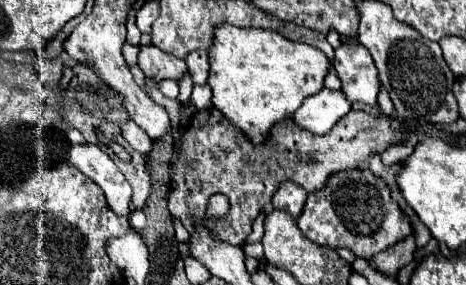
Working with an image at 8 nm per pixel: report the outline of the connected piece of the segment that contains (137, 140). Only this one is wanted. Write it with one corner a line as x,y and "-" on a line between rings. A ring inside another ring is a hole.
133,120
125,122
123,128
121,128
121,132
123,132
123,138
125,138
139,154
143,154
143,158
149,156
149,152
151,152
151,148
153,148
153,140
147,136
147,132
143,132

